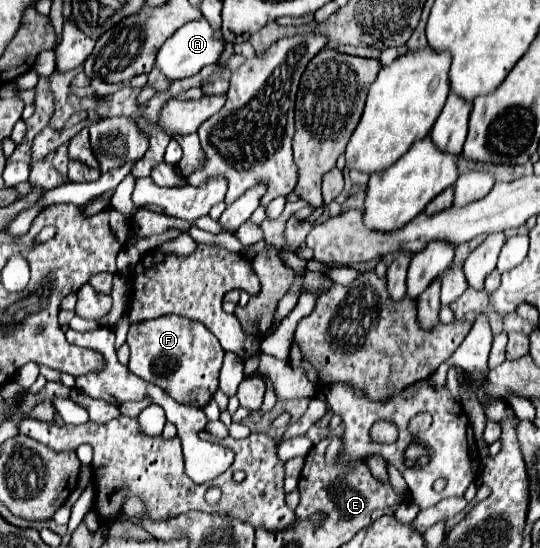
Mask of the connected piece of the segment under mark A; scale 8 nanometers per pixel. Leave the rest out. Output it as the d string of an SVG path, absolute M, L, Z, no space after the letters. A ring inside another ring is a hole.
M200 18L200 20L192 20L188 24L184 24L182 28L178 28L176 34L172 34L160 48L158 52L158 60L156 60L156 66L162 70L162 74L166 74L168 78L172 80L182 80L182 78L188 78L188 76L194 76L198 74L204 66L210 66L210 64L216 64L218 58L222 56L224 52L224 36L220 30L212 28L208 24L206 18Z

